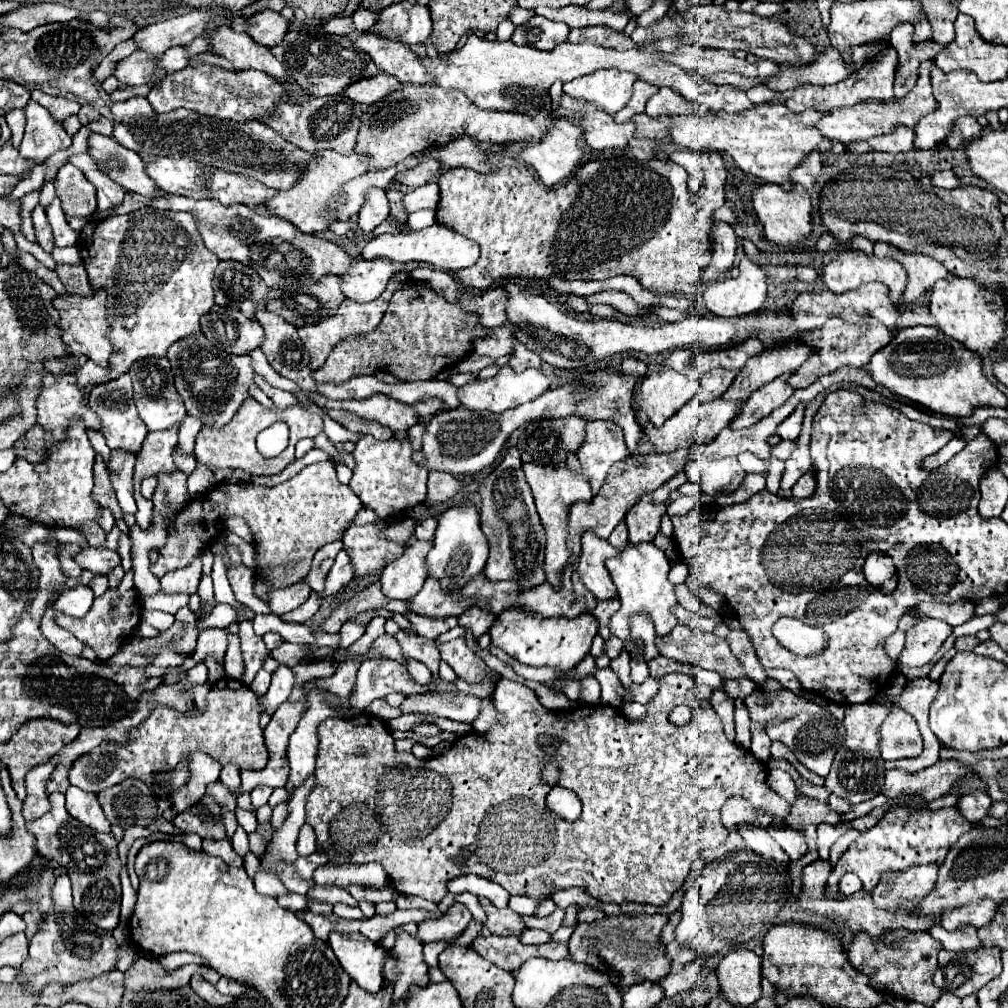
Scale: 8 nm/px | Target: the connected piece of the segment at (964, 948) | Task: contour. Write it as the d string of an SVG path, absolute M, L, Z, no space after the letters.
M933 926L929 928L929 934L937 938L947 952L977 952L983 948L979 942L977 930L973 926L959 928L957 932L947 932L941 926Z

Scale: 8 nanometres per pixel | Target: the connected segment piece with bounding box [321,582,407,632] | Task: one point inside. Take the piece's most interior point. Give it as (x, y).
(371, 598)

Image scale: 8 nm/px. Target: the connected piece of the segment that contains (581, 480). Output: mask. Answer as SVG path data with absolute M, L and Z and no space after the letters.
M571 454L571 458L567 458L567 466L559 466L559 470L555 470L555 466L523 466L523 472L525 472L525 480L529 482L529 486L533 490L535 506L537 506L537 512L541 516L541 524L543 524L545 536L547 536L547 544L545 544L547 582L555 590L559 590L563 568L567 568L569 558L571 558L571 550L567 548L567 524L569 524L567 514L575 502L589 504L593 500L591 486L585 480L583 472L581 472L581 464L575 454Z

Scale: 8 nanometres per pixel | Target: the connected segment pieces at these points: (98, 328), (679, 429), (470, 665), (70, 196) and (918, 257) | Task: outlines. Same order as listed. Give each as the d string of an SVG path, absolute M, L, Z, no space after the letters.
M97 290L93 298L63 294L63 296L57 296L53 300L53 306L61 314L61 334L63 334L63 340L67 344L67 352L73 354L73 356L83 354L103 368L109 364L109 356L113 354L113 344L111 344L111 338L109 338L111 324L107 322L105 302L107 302L105 290Z
M691 400L687 406L683 406L683 410L679 410L679 414L675 414L675 418L671 418L671 422L665 422L661 428L655 428L653 424L649 424L647 430L641 432L641 438L643 438L641 452L643 454L647 454L647 452L651 454L657 450L659 452L673 452L677 448L689 448L695 444L709 444L731 422L731 418L735 418L739 408L741 408L741 404L735 406L735 402Z
M461 638L459 642L447 642L441 646L441 658L455 670L455 674L467 684L479 684L483 680L497 682L501 676L485 664L485 660L475 654L467 642Z
M65 164L57 172L57 196L63 202L63 212L67 216L91 218L97 210L95 186L85 178L85 174L73 164Z
M875 244L875 256L879 258L891 256L907 270L909 284L903 292L903 300L907 304L915 304L915 300L919 300L925 292L929 292L937 280L945 280L949 276L947 268L937 260L923 254L907 254L889 244Z

